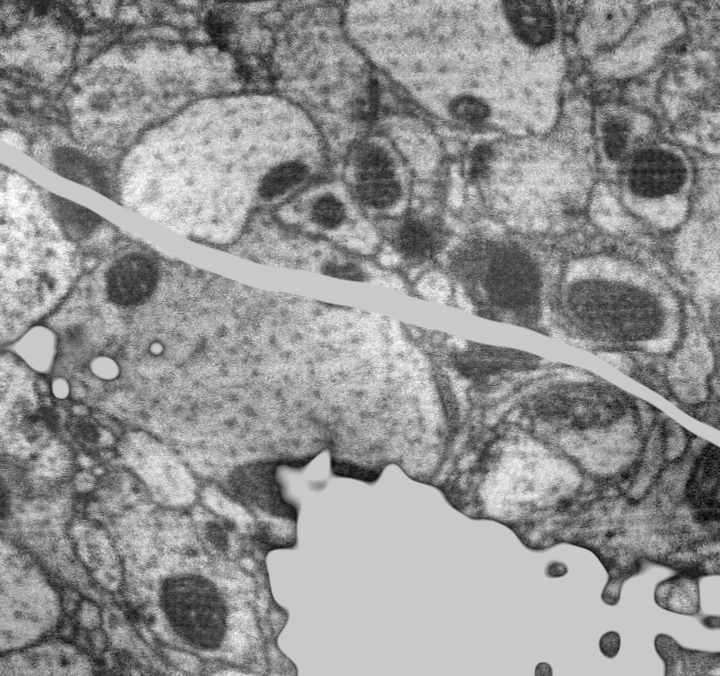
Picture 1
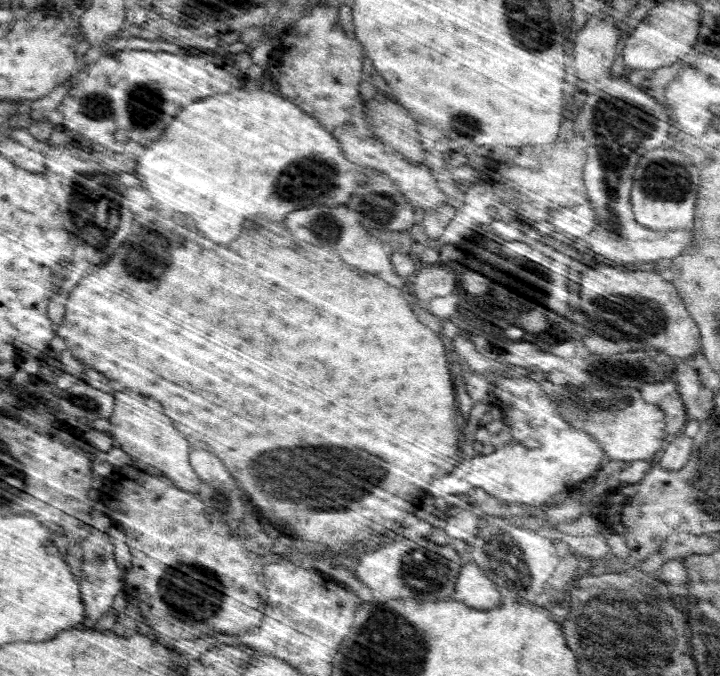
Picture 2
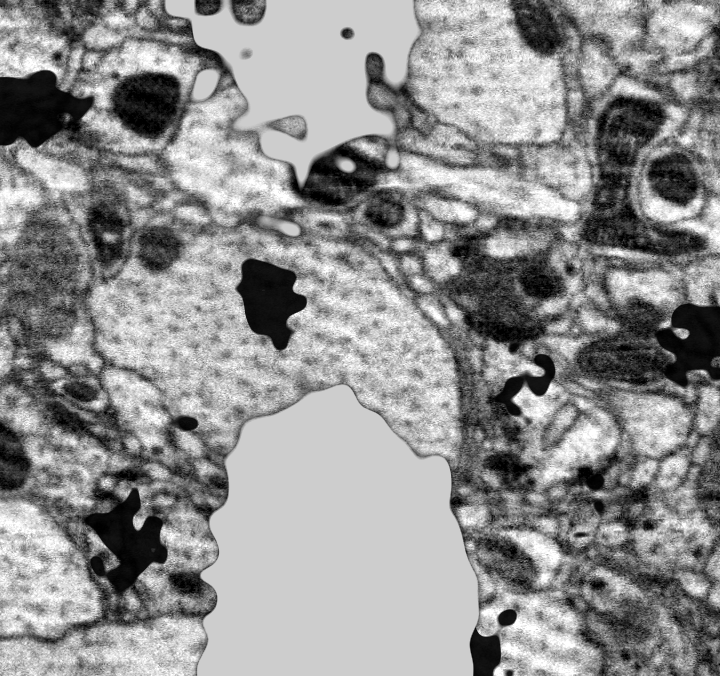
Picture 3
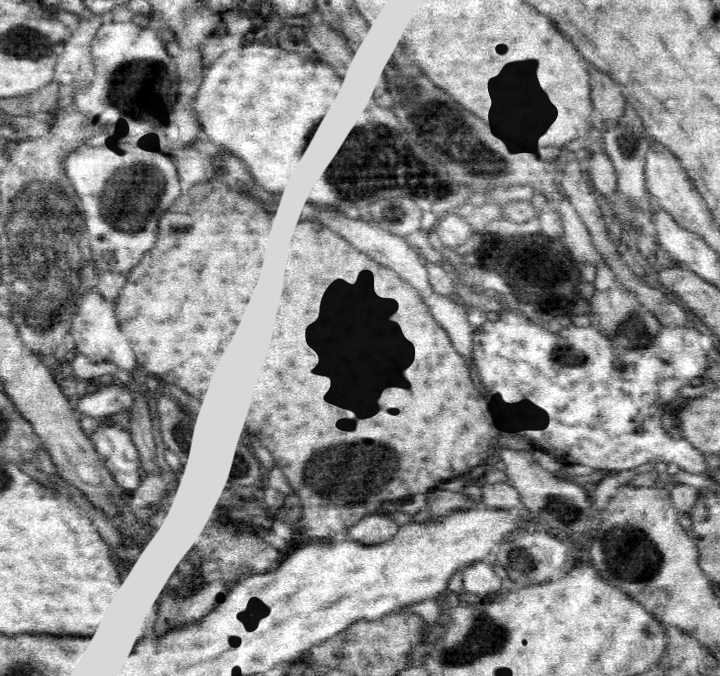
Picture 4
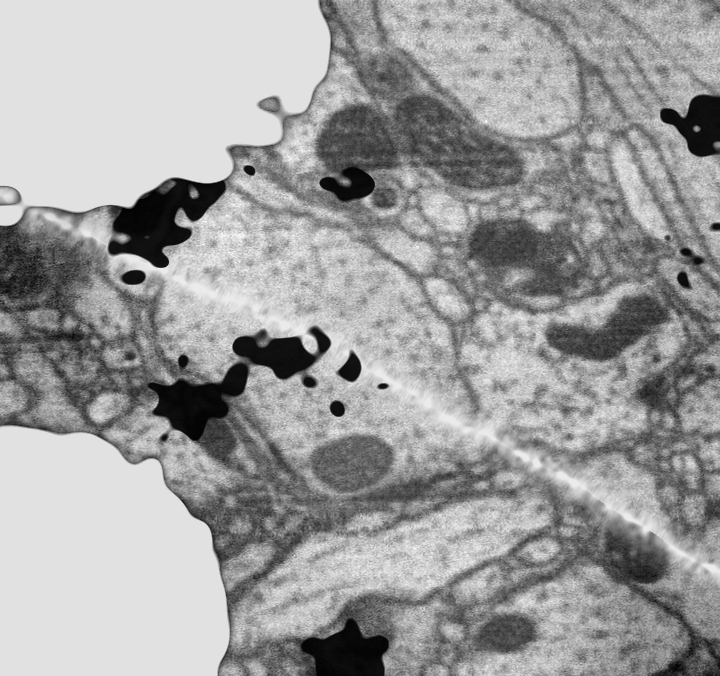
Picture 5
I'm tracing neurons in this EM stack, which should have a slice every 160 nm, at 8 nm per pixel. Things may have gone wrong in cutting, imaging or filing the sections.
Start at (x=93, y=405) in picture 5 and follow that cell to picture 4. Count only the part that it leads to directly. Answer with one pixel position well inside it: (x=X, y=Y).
(x=114, y=399)

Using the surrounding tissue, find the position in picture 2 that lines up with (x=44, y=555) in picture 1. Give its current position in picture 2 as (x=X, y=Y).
(x=46, y=551)

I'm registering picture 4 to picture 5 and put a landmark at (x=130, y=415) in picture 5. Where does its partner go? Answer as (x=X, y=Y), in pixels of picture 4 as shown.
(x=108, y=405)

